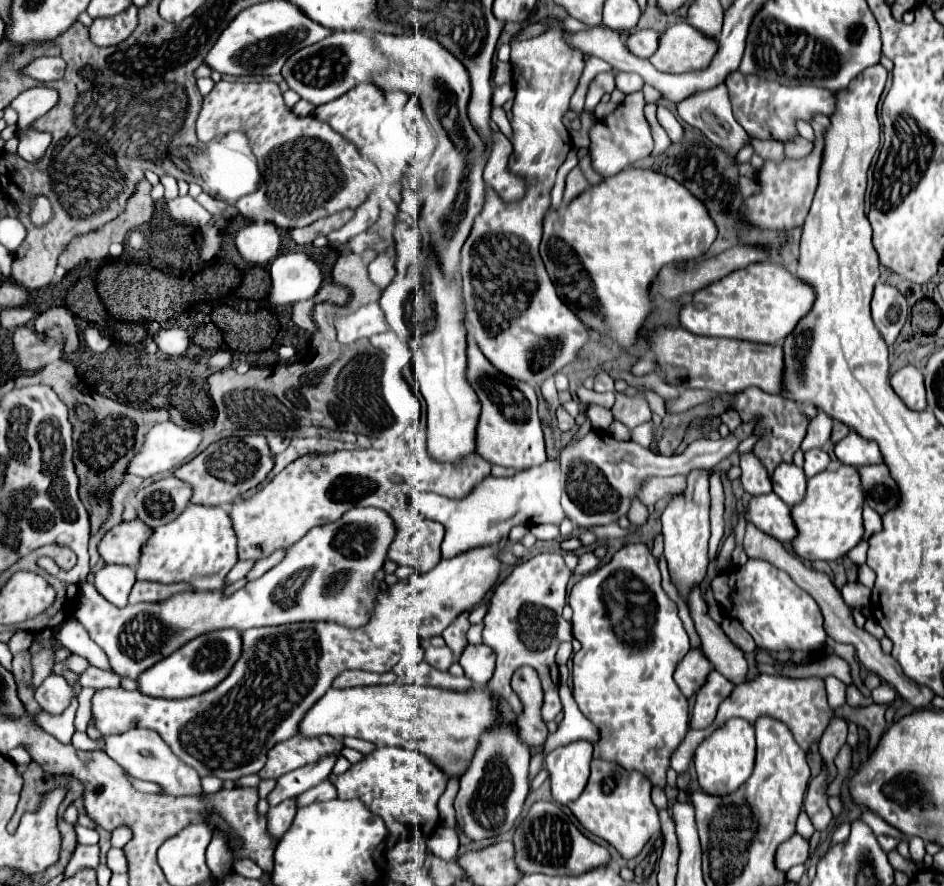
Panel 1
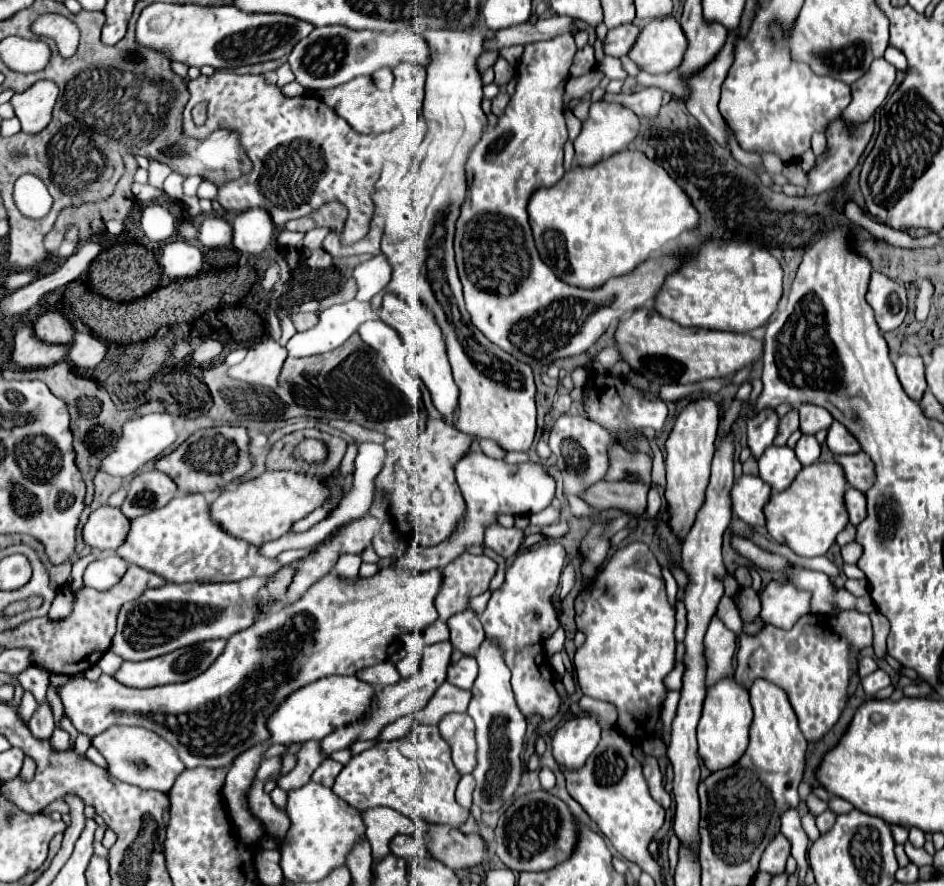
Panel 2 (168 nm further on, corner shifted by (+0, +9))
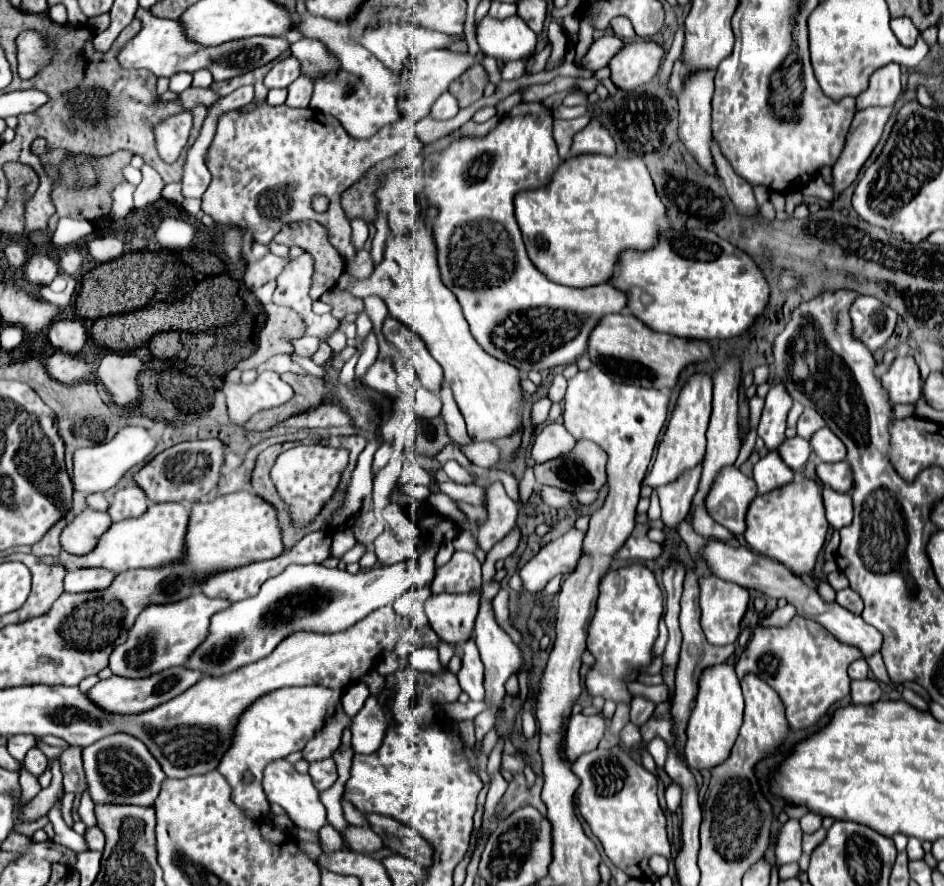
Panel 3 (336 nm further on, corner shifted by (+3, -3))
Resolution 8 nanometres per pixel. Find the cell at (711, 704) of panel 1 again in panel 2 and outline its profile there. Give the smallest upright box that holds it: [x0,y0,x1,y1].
[704,614,736,686]

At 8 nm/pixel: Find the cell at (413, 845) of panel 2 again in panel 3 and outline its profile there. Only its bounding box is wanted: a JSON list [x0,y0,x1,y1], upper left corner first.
[345,826,385,852]

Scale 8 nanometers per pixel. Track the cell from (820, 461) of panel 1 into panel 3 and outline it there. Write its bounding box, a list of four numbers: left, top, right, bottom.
[779,436,811,472]

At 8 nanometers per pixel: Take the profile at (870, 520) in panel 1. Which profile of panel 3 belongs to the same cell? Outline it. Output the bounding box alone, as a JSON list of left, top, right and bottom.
[823,488,853,530]

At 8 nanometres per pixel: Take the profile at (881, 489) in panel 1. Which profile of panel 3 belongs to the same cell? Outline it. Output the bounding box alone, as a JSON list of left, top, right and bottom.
[817,462,853,492]

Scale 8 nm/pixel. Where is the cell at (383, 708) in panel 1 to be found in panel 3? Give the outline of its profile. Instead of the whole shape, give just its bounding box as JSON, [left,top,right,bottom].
[219,686,341,820]

